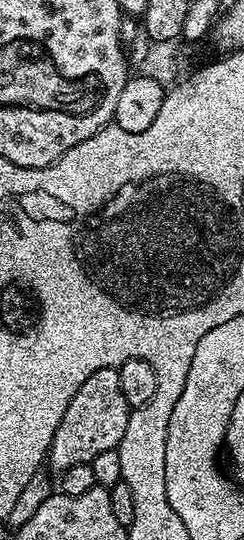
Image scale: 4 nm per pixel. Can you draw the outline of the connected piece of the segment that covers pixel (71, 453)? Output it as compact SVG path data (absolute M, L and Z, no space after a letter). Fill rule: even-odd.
M116 367L98 368L98 372L86 376L86 380L77 385L74 396L62 407L60 423L46 455L47 465L59 472L74 468L74 464L90 464L101 452L117 449L126 432L129 413Z

